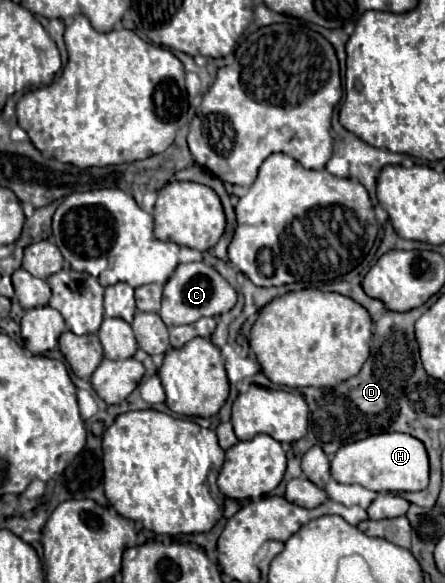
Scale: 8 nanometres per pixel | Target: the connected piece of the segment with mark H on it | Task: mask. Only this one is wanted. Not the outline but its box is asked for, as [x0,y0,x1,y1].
[332,434,428,492]

